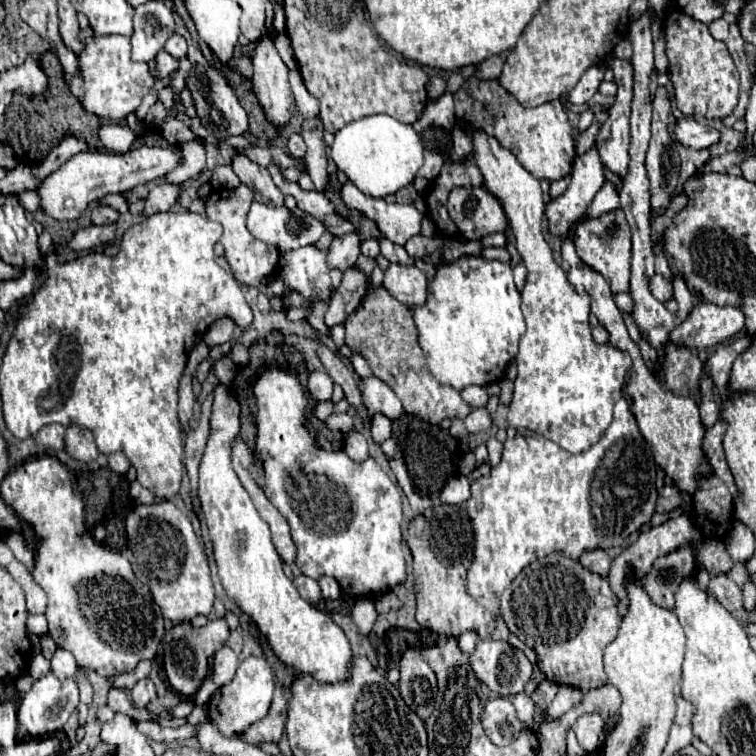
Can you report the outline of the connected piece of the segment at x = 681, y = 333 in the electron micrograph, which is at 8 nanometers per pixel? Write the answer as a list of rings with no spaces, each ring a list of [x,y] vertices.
[[[696,303],[690,317],[680,325],[676,327],[672,333],[670,333],[670,341],[672,343],[680,343],[680,345],[686,345],[690,349],[706,349],[706,347],[714,347],[718,345],[720,341],[726,341],[730,337],[734,337],[736,333],[740,333],[744,329],[744,313],[740,307],[732,307],[732,305],[712,305],[712,303]]]

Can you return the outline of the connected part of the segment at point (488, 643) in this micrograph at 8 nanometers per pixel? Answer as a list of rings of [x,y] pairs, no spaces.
[[[480,639],[476,645],[476,651],[470,657],[470,665],[476,673],[476,677],[488,685],[492,691],[496,691],[502,697],[512,697],[524,689],[524,685],[532,679],[534,665],[528,663],[528,657],[522,649],[512,647],[508,641],[494,641],[494,639]]]

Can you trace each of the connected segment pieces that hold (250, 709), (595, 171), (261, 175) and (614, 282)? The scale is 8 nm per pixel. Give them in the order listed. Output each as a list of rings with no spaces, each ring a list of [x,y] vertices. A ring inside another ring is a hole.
[[[246,657],[244,661],[240,661],[240,667],[238,667],[236,677],[232,679],[232,683],[228,683],[228,685],[224,685],[216,691],[218,707],[212,713],[212,705],[210,705],[208,715],[214,719],[216,727],[220,729],[220,733],[224,737],[238,737],[252,723],[264,719],[264,715],[268,713],[268,707],[272,703],[272,693],[274,693],[272,667],[266,663],[264,657]]]
[[[596,147],[588,149],[584,155],[576,157],[574,169],[570,175],[568,189],[554,201],[546,205],[546,217],[550,221],[550,233],[566,235],[574,221],[582,219],[594,195],[606,183],[604,163]]]
[[[236,153],[232,157],[232,169],[240,177],[240,181],[254,193],[256,201],[274,207],[284,205],[284,193],[274,185],[268,169],[250,161],[244,153]]]
[[[620,209],[602,213],[596,219],[582,219],[582,221],[578,221],[576,227],[574,227],[574,245],[576,245],[578,257],[588,267],[592,267],[600,275],[604,275],[604,279],[610,283],[610,289],[614,293],[628,291],[628,281],[630,281],[630,249],[632,249],[632,243],[630,243],[628,223],[626,223],[624,213]]]

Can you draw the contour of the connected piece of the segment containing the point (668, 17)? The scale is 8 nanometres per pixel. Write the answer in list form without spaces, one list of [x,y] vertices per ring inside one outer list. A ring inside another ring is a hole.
[[[672,7],[664,13],[666,55],[670,59],[670,79],[674,83],[676,107],[684,115],[724,119],[738,103],[738,71],[724,45],[710,35],[708,25],[692,19],[680,7]]]

